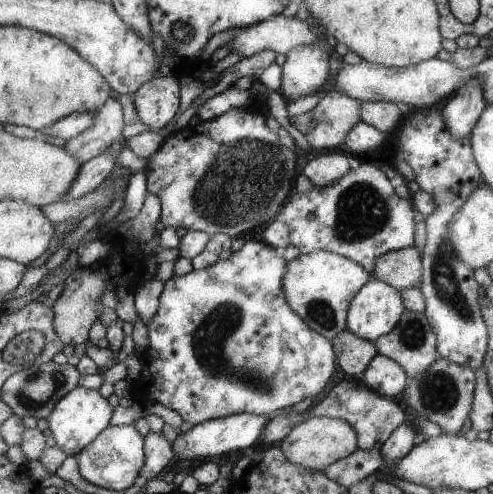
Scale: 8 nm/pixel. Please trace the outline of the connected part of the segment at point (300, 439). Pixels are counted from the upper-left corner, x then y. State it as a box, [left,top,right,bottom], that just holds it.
[280,416,359,471]

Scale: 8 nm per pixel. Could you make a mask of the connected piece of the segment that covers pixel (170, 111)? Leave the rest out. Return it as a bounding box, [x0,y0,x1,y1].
[132,76,181,130]

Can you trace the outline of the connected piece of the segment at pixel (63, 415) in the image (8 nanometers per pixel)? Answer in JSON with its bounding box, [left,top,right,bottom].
[48,386,116,457]

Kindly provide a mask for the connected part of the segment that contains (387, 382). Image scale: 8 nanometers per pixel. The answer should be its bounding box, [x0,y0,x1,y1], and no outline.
[361,353,409,398]

